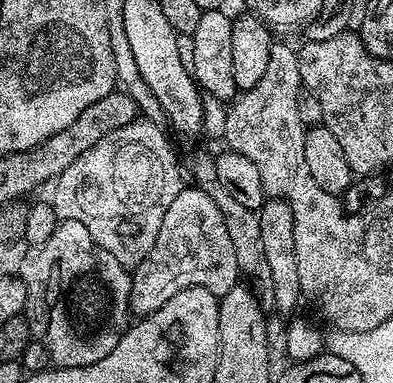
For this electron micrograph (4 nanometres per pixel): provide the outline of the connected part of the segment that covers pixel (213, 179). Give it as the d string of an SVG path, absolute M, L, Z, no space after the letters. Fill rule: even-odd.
M201 154L195 157L191 162L191 174L196 189L199 189L211 200L215 206L223 213L223 220L227 229L227 236L230 237L232 247L235 248L235 258L238 271L245 277L250 278L248 281L252 284L254 294L257 295L258 303L262 309L268 310L274 307L274 284L271 281L271 268L268 267L266 258L263 256L262 233L259 224L261 223L260 215L243 204L237 203L232 199L223 186L219 184L218 177L215 176L214 157L212 155Z

